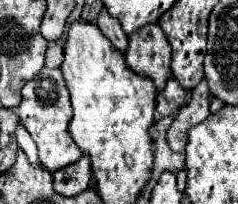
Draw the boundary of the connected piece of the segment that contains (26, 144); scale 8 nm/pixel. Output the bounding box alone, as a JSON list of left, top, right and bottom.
[16,125,40,167]

